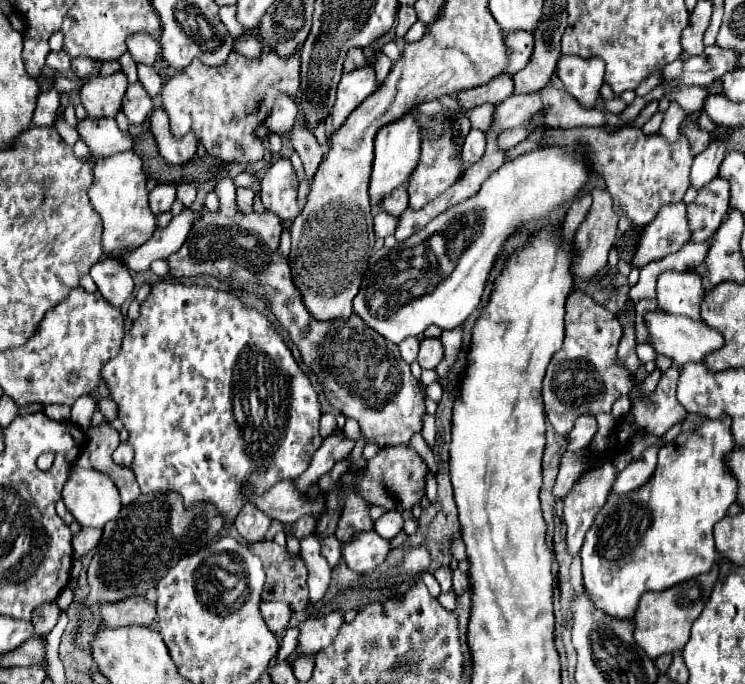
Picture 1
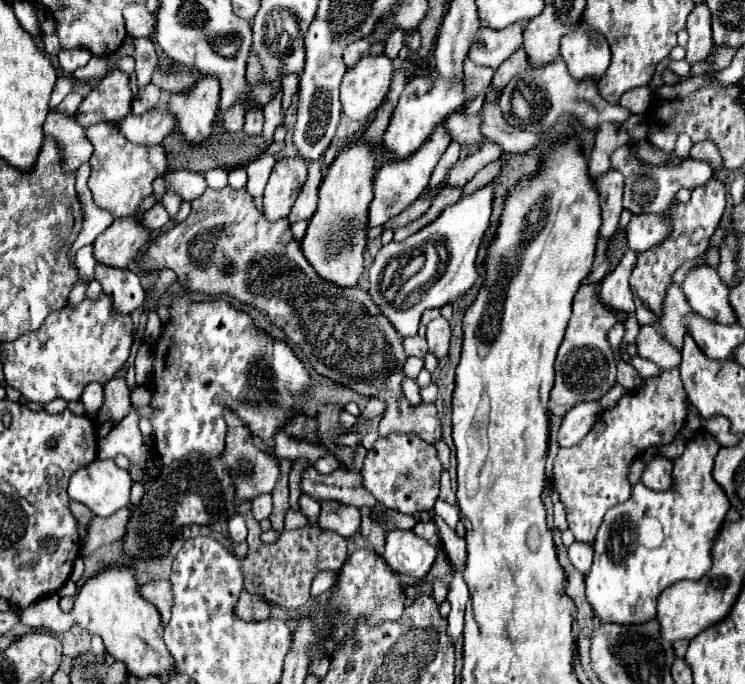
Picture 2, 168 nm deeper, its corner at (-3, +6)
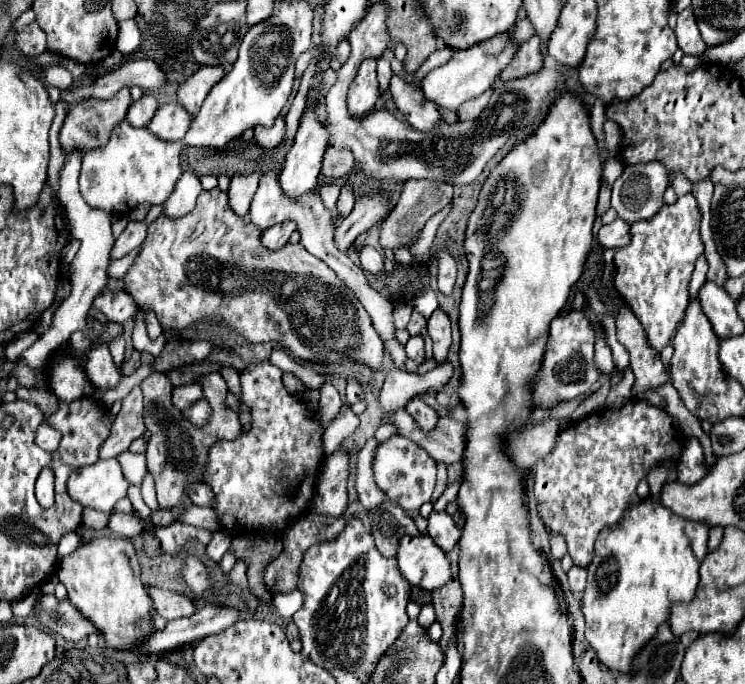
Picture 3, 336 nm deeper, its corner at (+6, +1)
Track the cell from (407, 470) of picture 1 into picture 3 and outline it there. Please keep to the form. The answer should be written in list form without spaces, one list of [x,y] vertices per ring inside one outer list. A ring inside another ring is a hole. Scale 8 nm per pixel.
[[[393,437],[389,441],[379,443],[373,461],[373,471],[379,489],[385,491],[389,501],[399,503],[405,511],[417,511],[423,503],[431,499],[437,477],[437,463],[429,453],[423,451],[421,445],[415,445],[415,441],[407,441],[405,437]]]

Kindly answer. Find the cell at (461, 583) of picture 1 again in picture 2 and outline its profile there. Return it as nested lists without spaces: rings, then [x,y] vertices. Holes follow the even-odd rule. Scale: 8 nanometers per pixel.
[[[434,518],[434,522],[436,522],[436,526],[438,526],[438,534],[440,534],[440,538],[442,538],[444,550],[446,550],[446,554],[448,554],[452,566],[462,572],[462,570],[466,568],[466,542],[464,542],[464,538],[456,536],[456,532],[450,530],[450,528],[444,524],[442,518]]]

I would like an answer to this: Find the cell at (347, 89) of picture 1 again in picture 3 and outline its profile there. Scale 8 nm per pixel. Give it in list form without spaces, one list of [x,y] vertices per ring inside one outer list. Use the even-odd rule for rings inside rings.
[[[365,59],[359,67],[359,73],[355,81],[351,83],[349,95],[347,95],[347,107],[353,117],[367,115],[379,97],[379,83],[377,83],[377,63],[375,59]]]

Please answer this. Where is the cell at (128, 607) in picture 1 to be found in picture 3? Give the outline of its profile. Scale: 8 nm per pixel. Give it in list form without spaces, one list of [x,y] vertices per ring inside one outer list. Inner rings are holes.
[[[151,587],[149,595],[155,603],[157,613],[165,619],[179,619],[179,617],[191,617],[191,613],[195,613],[195,603],[181,593],[173,593],[167,589],[159,589],[159,587]]]

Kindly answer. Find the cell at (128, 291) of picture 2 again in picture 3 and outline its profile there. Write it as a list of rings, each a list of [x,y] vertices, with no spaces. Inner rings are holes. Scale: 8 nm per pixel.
[[[105,291],[95,299],[93,307],[105,313],[109,321],[119,325],[123,325],[127,319],[133,319],[137,311],[135,301],[125,291]]]

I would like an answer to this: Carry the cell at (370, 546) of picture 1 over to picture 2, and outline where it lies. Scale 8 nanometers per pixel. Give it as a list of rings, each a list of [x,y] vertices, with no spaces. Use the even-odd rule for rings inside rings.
[[[396,528],[396,530],[388,532],[388,536],[384,540],[382,558],[398,574],[422,578],[430,570],[430,566],[436,558],[436,546],[414,536],[412,532]]]

